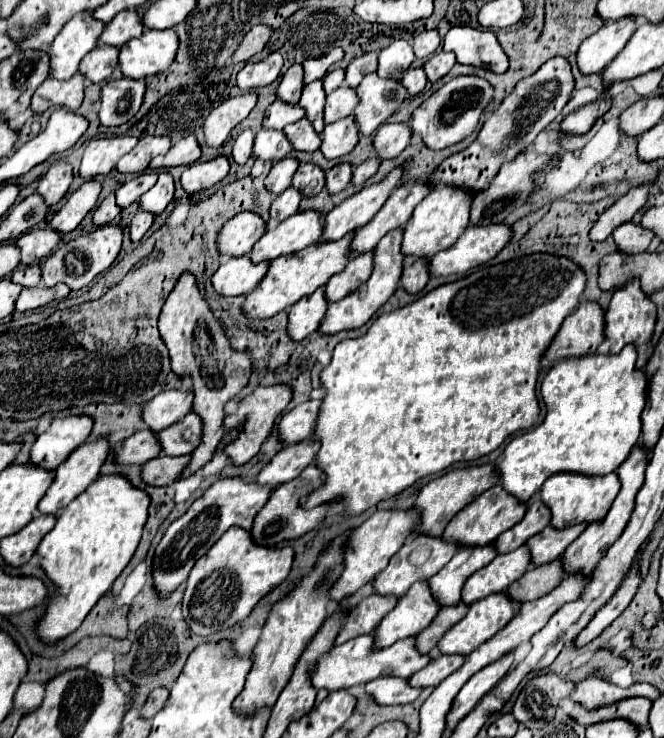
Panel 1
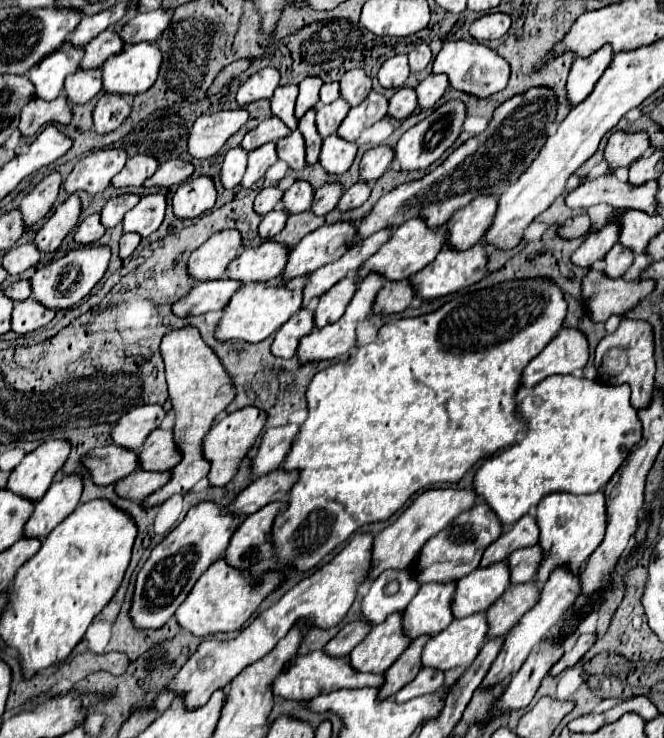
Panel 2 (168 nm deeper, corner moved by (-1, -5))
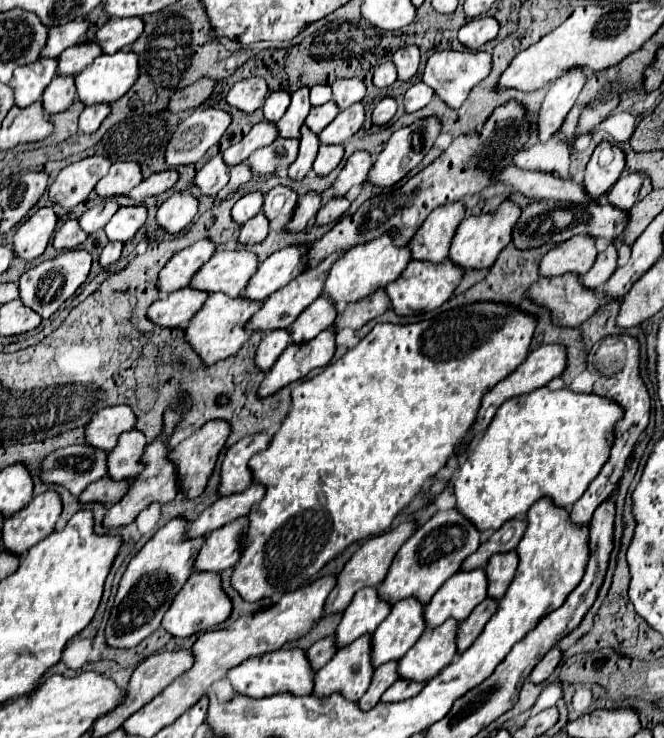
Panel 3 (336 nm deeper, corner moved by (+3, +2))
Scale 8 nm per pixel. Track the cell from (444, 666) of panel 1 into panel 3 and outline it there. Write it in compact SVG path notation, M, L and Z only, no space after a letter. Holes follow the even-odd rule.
M396 680L384 694L382 694L382 702L402 702L406 698L416 696L420 690L424 688L424 684L418 682L408 682L408 680Z

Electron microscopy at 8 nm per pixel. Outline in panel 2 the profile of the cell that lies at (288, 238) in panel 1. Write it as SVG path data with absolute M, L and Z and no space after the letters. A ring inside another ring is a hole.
M274 239L262 241L258 247L244 249L230 263L228 277L238 279L242 283L268 281L282 273L282 267L286 267L288 253L290 253L290 247L286 247L280 241L274 241Z

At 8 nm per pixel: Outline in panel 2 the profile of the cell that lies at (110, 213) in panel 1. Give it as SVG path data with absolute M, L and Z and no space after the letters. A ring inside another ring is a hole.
M94 213L94 215L86 217L86 219L82 221L82 225L78 225L78 231L76 231L76 235L74 235L74 241L76 241L76 243L82 243L82 245L90 245L90 243L98 241L104 233L106 233L106 227L102 227L100 215Z

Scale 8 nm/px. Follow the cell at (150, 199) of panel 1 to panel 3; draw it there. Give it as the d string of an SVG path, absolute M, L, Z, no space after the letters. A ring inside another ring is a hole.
M144 206L118 208L118 212L112 216L112 220L104 226L104 232L110 242L124 242L124 240L130 240L144 222L146 222Z

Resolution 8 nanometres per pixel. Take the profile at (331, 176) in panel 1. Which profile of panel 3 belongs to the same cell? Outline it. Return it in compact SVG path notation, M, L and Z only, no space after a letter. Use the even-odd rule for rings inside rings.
M308 192L298 198L296 210L292 214L292 220L284 226L286 232L302 232L310 220L314 220L316 212L322 206L322 196L318 192Z

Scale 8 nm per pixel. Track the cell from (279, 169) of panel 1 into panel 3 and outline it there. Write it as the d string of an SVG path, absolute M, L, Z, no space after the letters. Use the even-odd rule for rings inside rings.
M250 192L250 194L242 196L232 208L232 220L238 226L246 224L252 216L256 216L262 210L262 204L264 204L264 194L260 194L260 192Z

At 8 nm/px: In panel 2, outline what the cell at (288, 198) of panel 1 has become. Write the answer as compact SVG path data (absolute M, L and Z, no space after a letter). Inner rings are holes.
M274 209L274 211L266 213L260 221L260 227L258 227L260 237L262 239L272 239L274 235L278 235L284 229L286 221L288 221L288 215L286 215L284 209Z

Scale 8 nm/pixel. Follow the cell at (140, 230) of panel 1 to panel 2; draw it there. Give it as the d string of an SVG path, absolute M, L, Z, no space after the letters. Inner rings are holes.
M130 233L130 235L122 235L122 239L120 239L120 257L122 259L128 259L132 253L134 253L134 249L138 247L138 243L140 243L140 235L134 235L134 233Z

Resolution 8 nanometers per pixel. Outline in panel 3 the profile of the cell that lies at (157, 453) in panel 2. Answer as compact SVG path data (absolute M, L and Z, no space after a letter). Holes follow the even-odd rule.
M130 430L124 432L118 438L118 444L108 452L106 456L106 466L108 466L108 476L112 480L124 480L124 478L134 478L138 472L142 472L142 462L140 456L144 452L146 438L142 432Z

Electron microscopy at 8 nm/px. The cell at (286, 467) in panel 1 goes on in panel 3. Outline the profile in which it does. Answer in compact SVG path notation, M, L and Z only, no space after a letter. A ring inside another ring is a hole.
M252 484L250 488L246 488L240 494L232 494L226 498L218 498L212 506L208 506L188 528L184 538L192 540L192 538L200 538L210 534L216 528L222 528L228 522L234 522L236 518L246 516L264 496L264 488L258 484Z

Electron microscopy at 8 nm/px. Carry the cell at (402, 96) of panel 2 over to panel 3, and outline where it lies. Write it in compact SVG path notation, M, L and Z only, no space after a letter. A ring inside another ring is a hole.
M384 98L376 104L374 112L372 112L372 124L374 126L386 126L392 116L396 114L396 100L394 98Z

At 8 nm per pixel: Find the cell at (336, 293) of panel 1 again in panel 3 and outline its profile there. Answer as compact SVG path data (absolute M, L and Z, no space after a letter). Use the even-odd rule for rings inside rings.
M324 296L316 298L316 302L310 304L310 308L306 308L306 312L302 312L302 316L298 316L298 320L290 326L292 344L302 344L316 338L322 330L330 328L334 318L336 308L330 304L330 300L324 300Z

